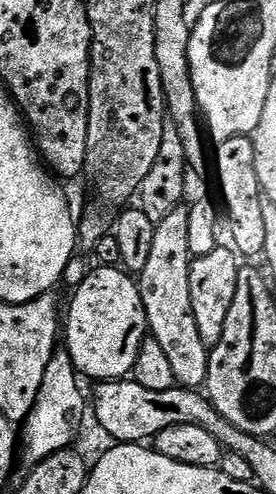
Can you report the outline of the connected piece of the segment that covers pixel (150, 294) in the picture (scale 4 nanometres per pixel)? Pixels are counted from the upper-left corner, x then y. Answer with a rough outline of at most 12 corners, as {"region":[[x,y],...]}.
{"region":[[189,209],[159,217],[138,283],[177,385],[200,390],[210,348],[190,300]]}

